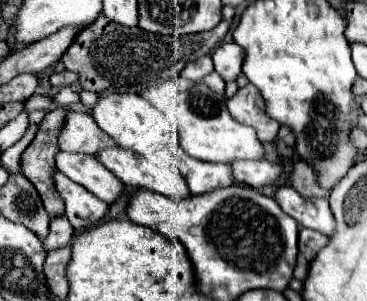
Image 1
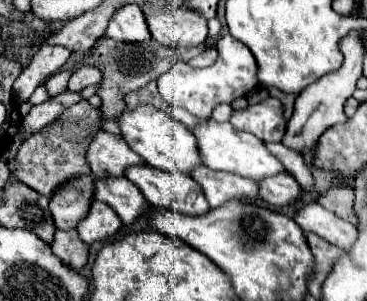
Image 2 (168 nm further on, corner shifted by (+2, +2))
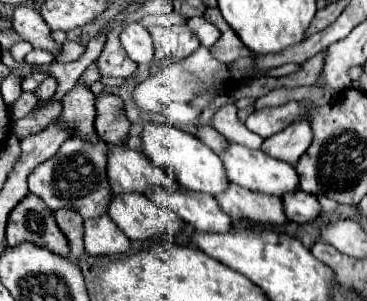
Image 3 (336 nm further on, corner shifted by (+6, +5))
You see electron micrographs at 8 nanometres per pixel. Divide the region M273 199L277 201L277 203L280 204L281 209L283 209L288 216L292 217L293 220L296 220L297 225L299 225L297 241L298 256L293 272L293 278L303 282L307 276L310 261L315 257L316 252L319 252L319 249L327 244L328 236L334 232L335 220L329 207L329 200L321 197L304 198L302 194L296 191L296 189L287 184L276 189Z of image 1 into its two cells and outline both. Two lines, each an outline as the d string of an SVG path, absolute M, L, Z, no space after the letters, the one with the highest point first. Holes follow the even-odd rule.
M286 184L276 189L273 199L288 216L296 220L299 228L320 231L324 236L330 236L334 232L335 220L327 198L304 198L296 189Z
M299 228L298 234L298 256L293 272L293 278L301 282L306 278L308 267L316 252L323 248L328 242L328 236L324 236L320 231L307 228Z

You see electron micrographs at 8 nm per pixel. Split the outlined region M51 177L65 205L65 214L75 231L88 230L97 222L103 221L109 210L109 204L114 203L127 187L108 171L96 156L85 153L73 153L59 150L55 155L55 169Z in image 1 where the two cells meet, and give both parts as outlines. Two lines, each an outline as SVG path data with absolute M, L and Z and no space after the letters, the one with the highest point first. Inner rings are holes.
M59 150L55 155L55 168L108 204L114 203L127 189L96 156Z
M57 168L53 169L51 177L65 205L66 218L75 231L88 230L97 222L103 221L109 210L108 203L98 199L94 193L89 193L85 187L69 180Z

